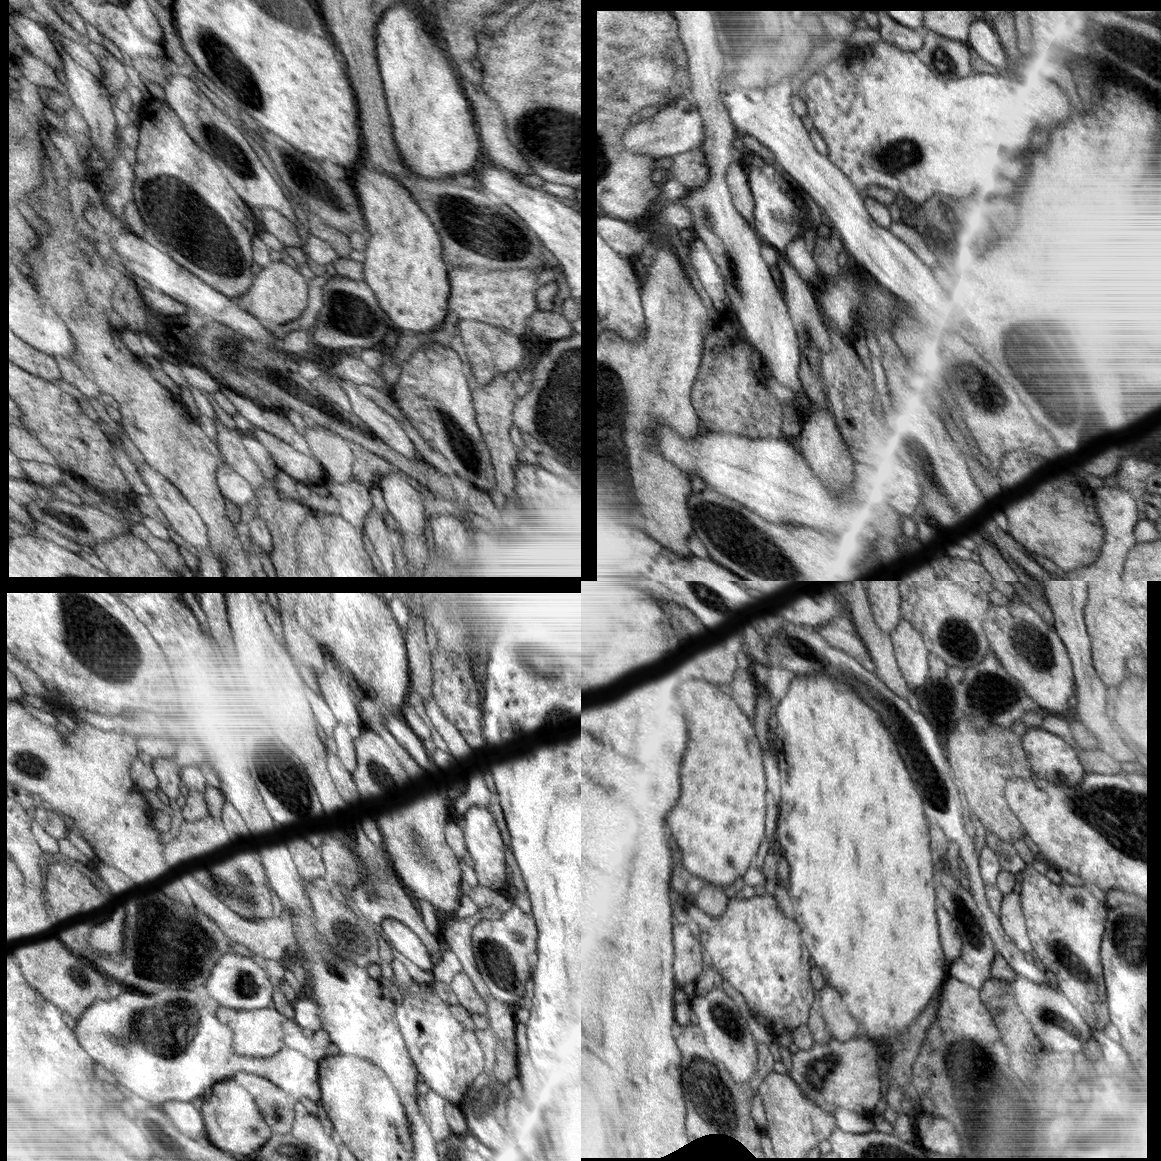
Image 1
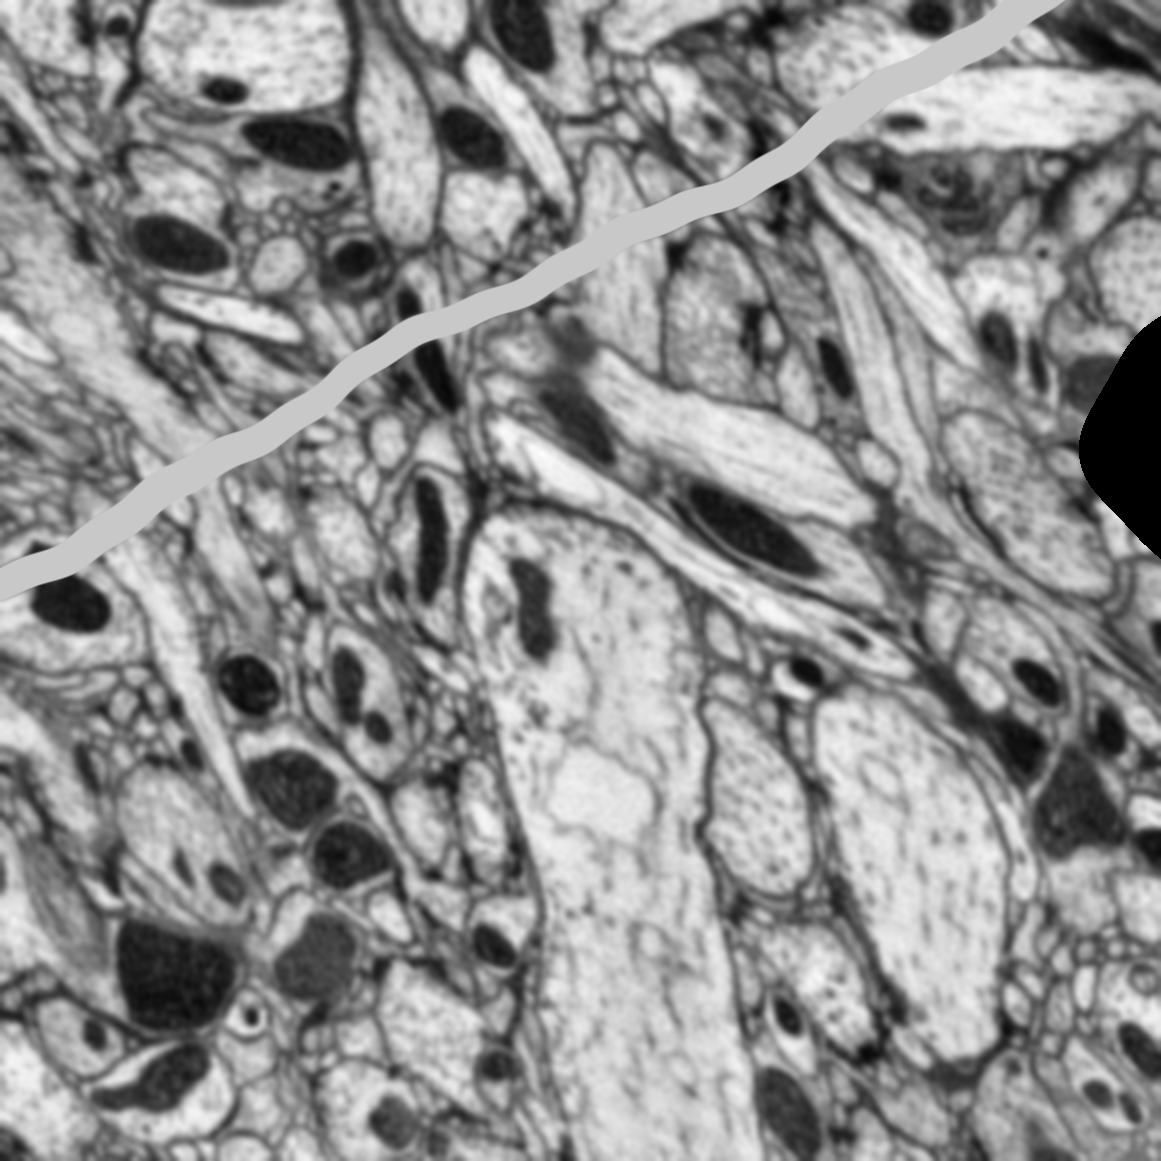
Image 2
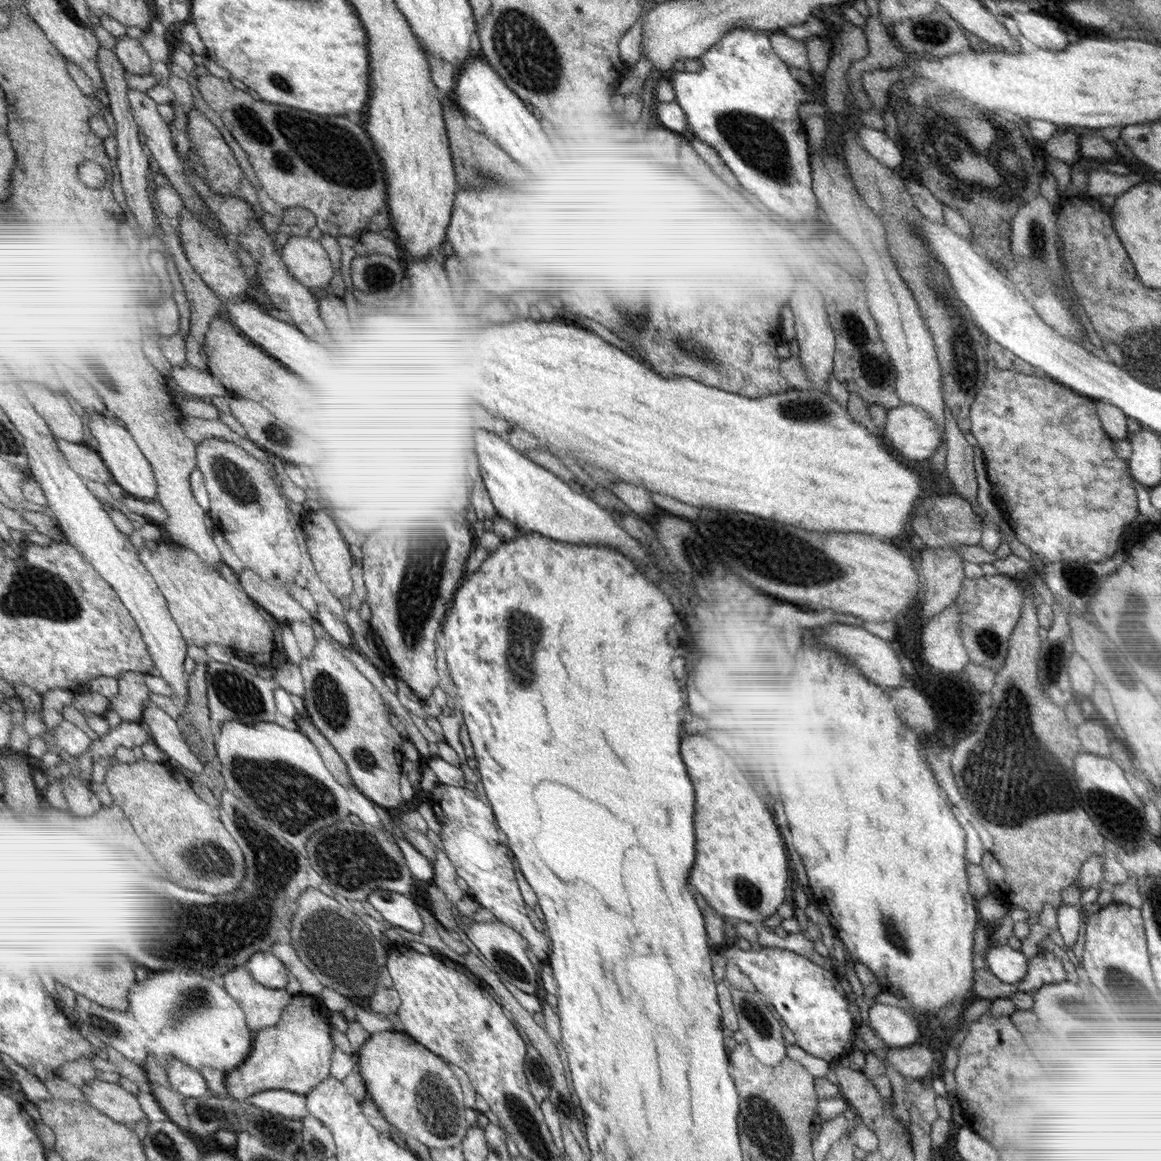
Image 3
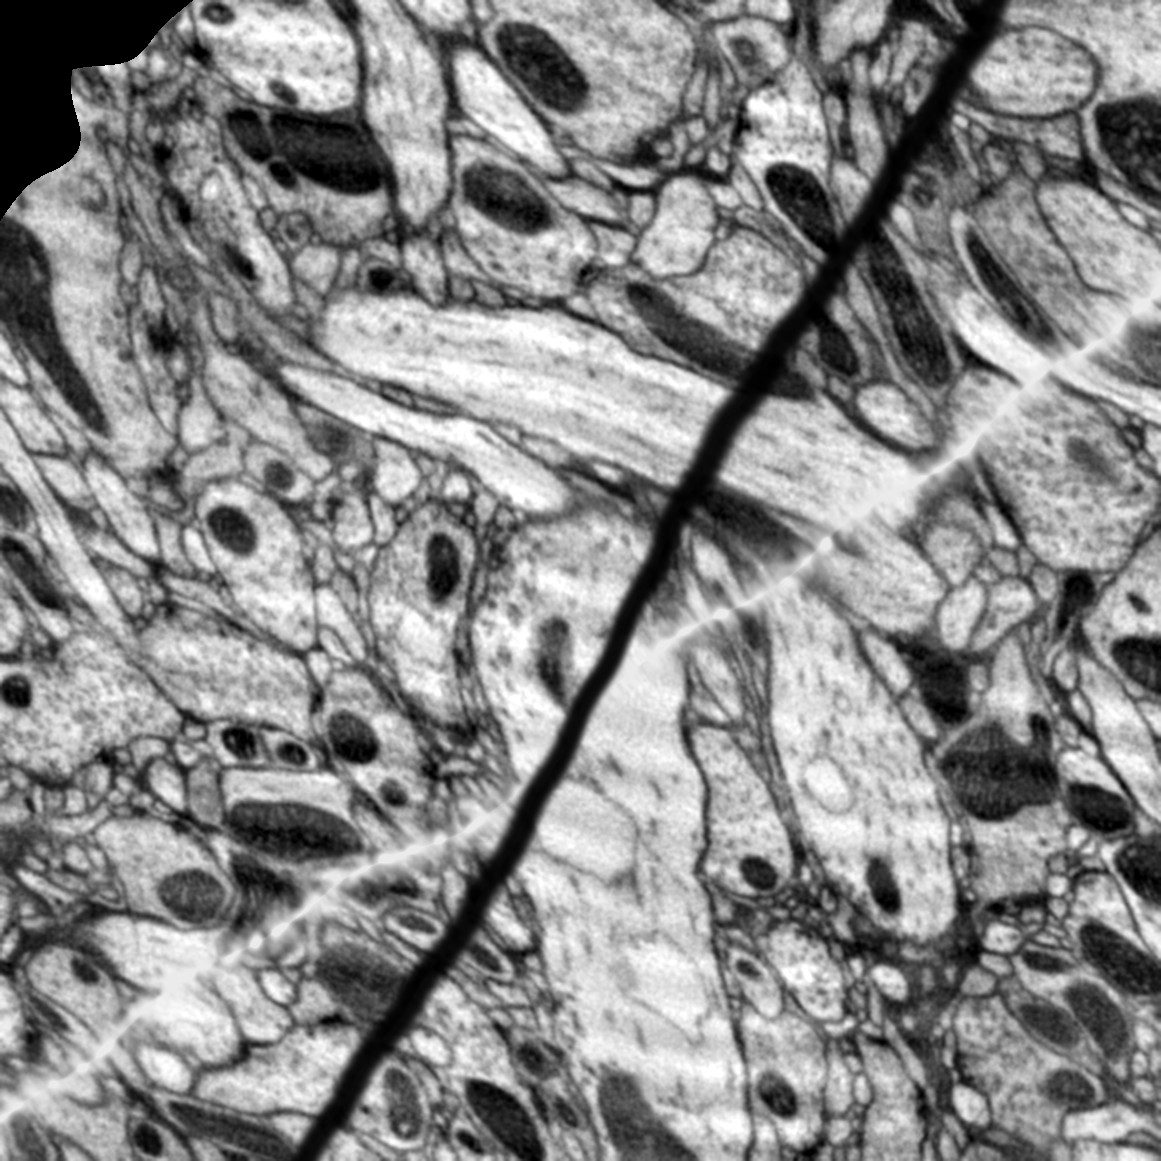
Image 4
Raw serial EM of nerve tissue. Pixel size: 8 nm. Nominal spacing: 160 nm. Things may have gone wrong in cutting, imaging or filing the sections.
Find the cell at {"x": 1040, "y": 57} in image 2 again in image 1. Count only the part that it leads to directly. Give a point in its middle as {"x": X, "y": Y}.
{"x": 981, "y": 37}

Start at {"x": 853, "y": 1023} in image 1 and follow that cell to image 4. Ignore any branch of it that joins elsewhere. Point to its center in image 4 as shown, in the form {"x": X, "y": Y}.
{"x": 892, "y": 984}

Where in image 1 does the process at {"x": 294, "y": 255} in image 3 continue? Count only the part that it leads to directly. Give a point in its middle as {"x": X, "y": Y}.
{"x": 280, "y": 294}

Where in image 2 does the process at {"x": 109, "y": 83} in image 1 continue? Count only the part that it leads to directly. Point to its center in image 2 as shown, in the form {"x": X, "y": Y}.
{"x": 70, "y": 103}

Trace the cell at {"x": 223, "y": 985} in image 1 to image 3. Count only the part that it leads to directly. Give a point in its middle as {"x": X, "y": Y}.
{"x": 268, "y": 969}

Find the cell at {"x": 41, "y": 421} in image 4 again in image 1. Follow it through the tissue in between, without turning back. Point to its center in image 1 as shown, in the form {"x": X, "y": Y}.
{"x": 18, "y": 352}

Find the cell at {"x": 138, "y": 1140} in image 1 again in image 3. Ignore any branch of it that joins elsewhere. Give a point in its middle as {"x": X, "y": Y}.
{"x": 110, "y": 1098}

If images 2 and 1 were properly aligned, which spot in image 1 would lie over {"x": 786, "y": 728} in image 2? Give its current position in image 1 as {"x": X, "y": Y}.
{"x": 757, "y": 697}

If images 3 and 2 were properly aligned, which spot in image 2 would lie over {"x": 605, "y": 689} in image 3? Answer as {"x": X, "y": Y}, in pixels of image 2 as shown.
{"x": 623, "y": 645}

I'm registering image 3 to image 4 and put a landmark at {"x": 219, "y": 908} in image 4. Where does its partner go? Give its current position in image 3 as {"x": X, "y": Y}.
{"x": 218, "y": 870}

